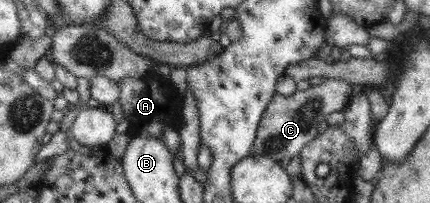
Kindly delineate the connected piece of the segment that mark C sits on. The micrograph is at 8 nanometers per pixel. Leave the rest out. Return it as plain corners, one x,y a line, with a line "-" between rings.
323,78
321,84
306,90
297,90
292,96
284,96
277,92
265,110
253,154
269,156
278,161
297,157
302,149
317,137
317,126
325,115
332,111
341,111
347,105
353,90
354,86
347,81

